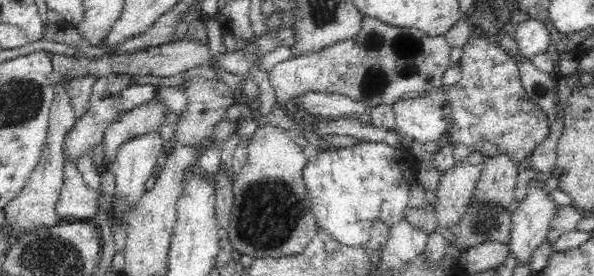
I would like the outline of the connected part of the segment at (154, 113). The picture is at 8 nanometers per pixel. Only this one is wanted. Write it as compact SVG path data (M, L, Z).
M156 99L125 112L115 123L110 123L102 133L102 147L105 153L104 165L109 169L115 161L117 151L123 143L145 132L161 129L169 109Z

